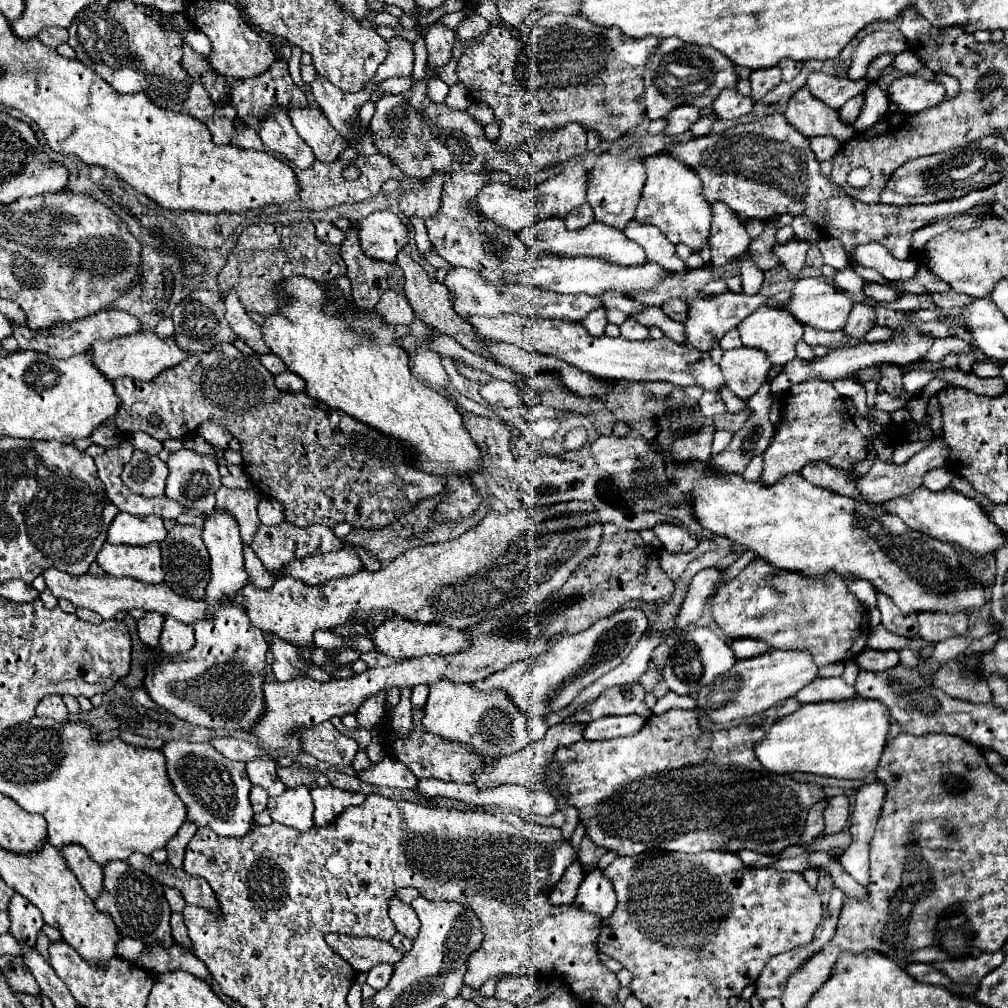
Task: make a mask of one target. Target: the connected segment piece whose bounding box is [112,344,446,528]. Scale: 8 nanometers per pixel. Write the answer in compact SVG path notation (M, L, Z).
M218 344L210 352L192 354L184 364L160 372L150 382L118 378L112 384L122 400L112 424L126 434L140 430L156 440L184 438L208 420L226 428L242 444L242 466L250 476L254 490L278 500L284 506L286 520L296 526L324 524L332 528L338 522L350 522L356 528L382 528L418 500L442 494L446 488L444 476L424 472L410 462L414 460L414 456L410 456L414 452L410 452L406 444L400 444L400 440L394 440L340 410L336 412L320 404L320 400L310 398L306 392L280 392L274 386L274 376L260 360L236 350L232 344Z

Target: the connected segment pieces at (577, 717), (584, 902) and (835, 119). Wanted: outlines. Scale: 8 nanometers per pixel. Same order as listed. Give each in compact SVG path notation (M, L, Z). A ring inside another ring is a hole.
M620 684L616 688L604 690L596 702L592 702L582 712L574 712L564 722L580 722L588 724L602 716L620 716L620 714L638 714L642 718L650 718L652 711L646 708L646 692L640 684Z
M598 868L588 872L578 888L574 904L578 904L578 908L582 910L598 914L600 918L610 916L616 908L616 892L612 880L606 878L604 872Z
M806 86L790 98L784 116L806 138L834 136L838 142L846 144L856 134L854 126L840 120L838 110L828 108L822 100L816 100Z

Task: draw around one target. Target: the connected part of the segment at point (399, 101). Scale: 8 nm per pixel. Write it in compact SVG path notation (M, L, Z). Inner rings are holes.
M430 26L426 34L426 50L428 62L434 66L426 66L426 74L418 80L408 92L382 96L376 102L374 118L370 120L370 132L380 154L390 156L394 164L402 168L402 172L410 178L426 178L434 172L480 172L480 170L502 170L512 176L528 176L536 174L546 166L568 160L570 156L580 156L586 150L586 130L580 124L566 124L554 128L550 132L542 132L540 140L532 146L506 148L498 150L496 140L488 140L484 134L484 126L476 122L468 112L454 110L444 102L432 102L428 98L428 80L432 74L440 74L442 66L452 58L454 32L444 26Z

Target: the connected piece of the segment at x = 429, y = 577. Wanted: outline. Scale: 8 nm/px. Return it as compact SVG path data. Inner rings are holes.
M566 502L562 506L566 506L564 514L560 514L560 508L556 506L534 510L508 510L504 514L492 510L476 528L464 532L460 538L452 542L412 548L376 572L360 570L354 576L328 580L318 586L308 586L292 576L282 576L268 592L256 592L252 584L246 584L236 596L236 600L246 604L248 616L252 624L256 624L256 628L260 628L262 632L274 632L276 636L300 646L312 644L312 634L318 628L346 624L352 614L358 614L358 618L364 620L370 614L384 610L392 610L402 618L418 620L424 624L442 622L456 628L480 624L508 614L516 604L522 604L522 596L526 598L526 602L546 600L548 594L562 588L570 574L596 552L596 548L600 546L602 522L594 504Z

